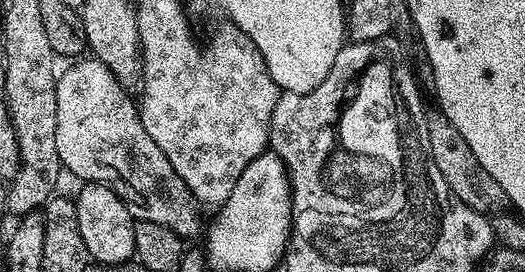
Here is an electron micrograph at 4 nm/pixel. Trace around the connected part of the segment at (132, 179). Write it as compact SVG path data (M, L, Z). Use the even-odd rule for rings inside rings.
M94 59L76 60L67 70L58 74L55 83L55 98L57 99L57 155L59 156L60 166L64 170L67 169L75 177L80 177L80 182L94 183L96 185L107 185L117 194L127 205L127 210L136 221L148 221L149 223L161 223L161 227L169 227L169 231L173 231L179 237L190 239L190 237L200 236L201 225L199 229L199 212L201 206L199 200L189 191L189 187L185 187L185 179L181 179L181 175L177 175L177 171L173 171L173 163L169 163L169 159L165 159L165 151L161 151L161 147L157 147L157 143L153 143L153 135L149 135L149 131L145 131L143 121L139 118L139 111L134 100L127 98L128 90L120 85L118 79L109 71L109 67L105 67L101 62Z

